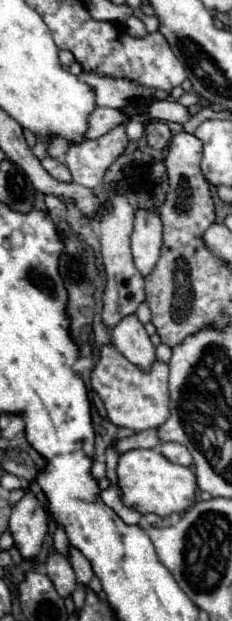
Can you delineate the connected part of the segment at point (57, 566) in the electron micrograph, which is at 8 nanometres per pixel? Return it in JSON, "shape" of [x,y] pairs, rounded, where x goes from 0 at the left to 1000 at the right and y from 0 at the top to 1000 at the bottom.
{"shape":[[[220,889],[203,895],[203,928],[220,931],[220,937],[228,937],[237,950],[254,953],[254,960],[272,960],[272,963],[306,960],[306,953],[332,944],[323,921],[315,921],[297,902],[280,895],[263,895],[254,889]]]}

